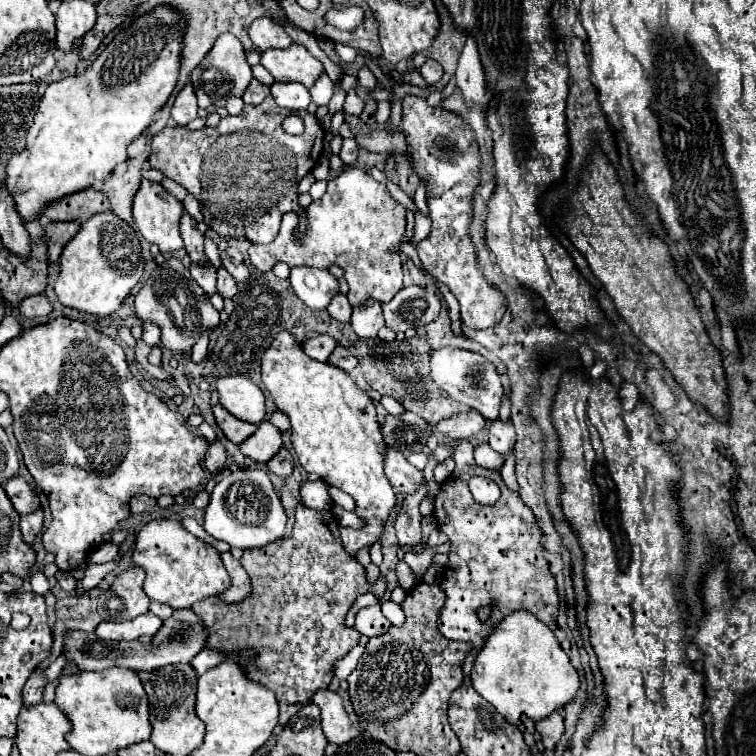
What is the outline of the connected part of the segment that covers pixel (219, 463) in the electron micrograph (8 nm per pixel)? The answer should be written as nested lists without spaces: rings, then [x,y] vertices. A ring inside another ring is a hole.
[[[216,440],[216,442],[210,444],[210,448],[206,452],[204,464],[206,464],[208,472],[216,472],[216,470],[224,468],[224,464],[226,464],[226,450],[224,450],[224,446],[222,446],[220,440]]]

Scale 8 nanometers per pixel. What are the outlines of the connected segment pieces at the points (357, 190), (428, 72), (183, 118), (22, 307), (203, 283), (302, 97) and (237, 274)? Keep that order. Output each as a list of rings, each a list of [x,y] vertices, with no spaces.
[[[348,168],[328,182],[326,194],[312,202],[306,212],[310,228],[304,234],[302,244],[292,240],[298,214],[286,212],[282,216],[280,232],[270,246],[250,246],[248,256],[258,270],[268,272],[276,262],[286,262],[288,266],[316,266],[320,270],[328,270],[336,264],[344,270],[352,306],[364,304],[366,298],[386,302],[402,288],[402,260],[398,254],[390,252],[390,246],[398,244],[404,236],[406,210],[388,194],[386,184],[376,182],[360,168]]]
[[[428,58],[428,60],[422,64],[420,74],[422,74],[422,78],[424,78],[428,84],[436,84],[436,82],[442,78],[442,66],[440,66],[436,60]]]
[[[192,84],[184,86],[176,100],[174,100],[174,106],[172,106],[172,118],[178,126],[186,126],[190,120],[196,118],[196,110],[198,110],[198,104],[196,104],[196,94],[192,90]]]
[[[38,294],[38,296],[28,296],[24,298],[16,310],[26,316],[26,318],[36,318],[36,316],[48,316],[52,312],[52,306],[48,302],[48,298],[44,294]]]
[[[190,266],[190,274],[200,284],[200,288],[206,292],[208,298],[216,292],[216,270],[214,268],[206,268],[206,272],[202,272],[202,270]]]
[[[274,82],[270,86],[270,94],[280,108],[294,108],[306,110],[310,104],[310,92],[306,86],[298,82]]]
[[[220,252],[220,258],[222,258],[222,262],[224,262],[224,268],[234,276],[234,280],[236,280],[236,282],[244,282],[244,280],[248,280],[250,270],[248,270],[244,264],[234,262],[226,252]]]

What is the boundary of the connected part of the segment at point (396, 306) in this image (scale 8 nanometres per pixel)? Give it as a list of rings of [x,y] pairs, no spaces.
[[[412,284],[402,288],[390,302],[382,304],[382,312],[388,328],[394,332],[404,332],[408,328],[422,328],[436,320],[440,306],[442,302],[438,294]]]

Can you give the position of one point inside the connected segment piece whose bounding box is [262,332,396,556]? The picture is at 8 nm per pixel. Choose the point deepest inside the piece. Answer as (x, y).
(335, 433)

